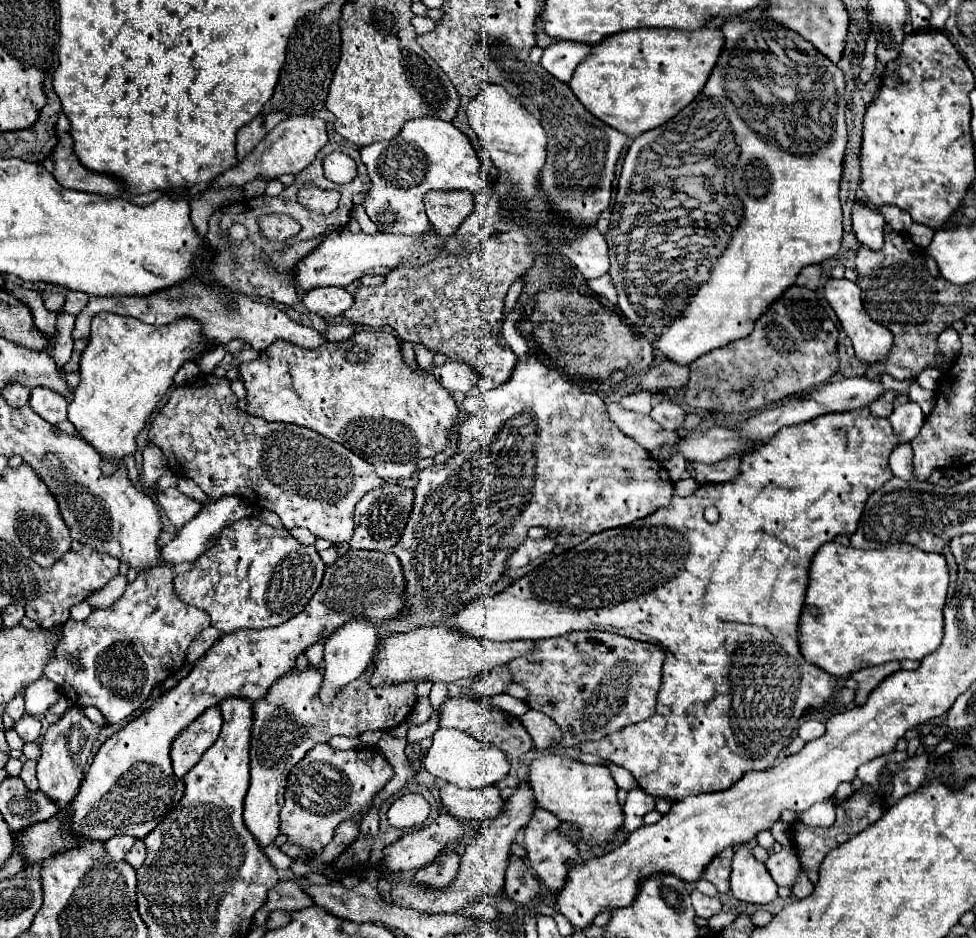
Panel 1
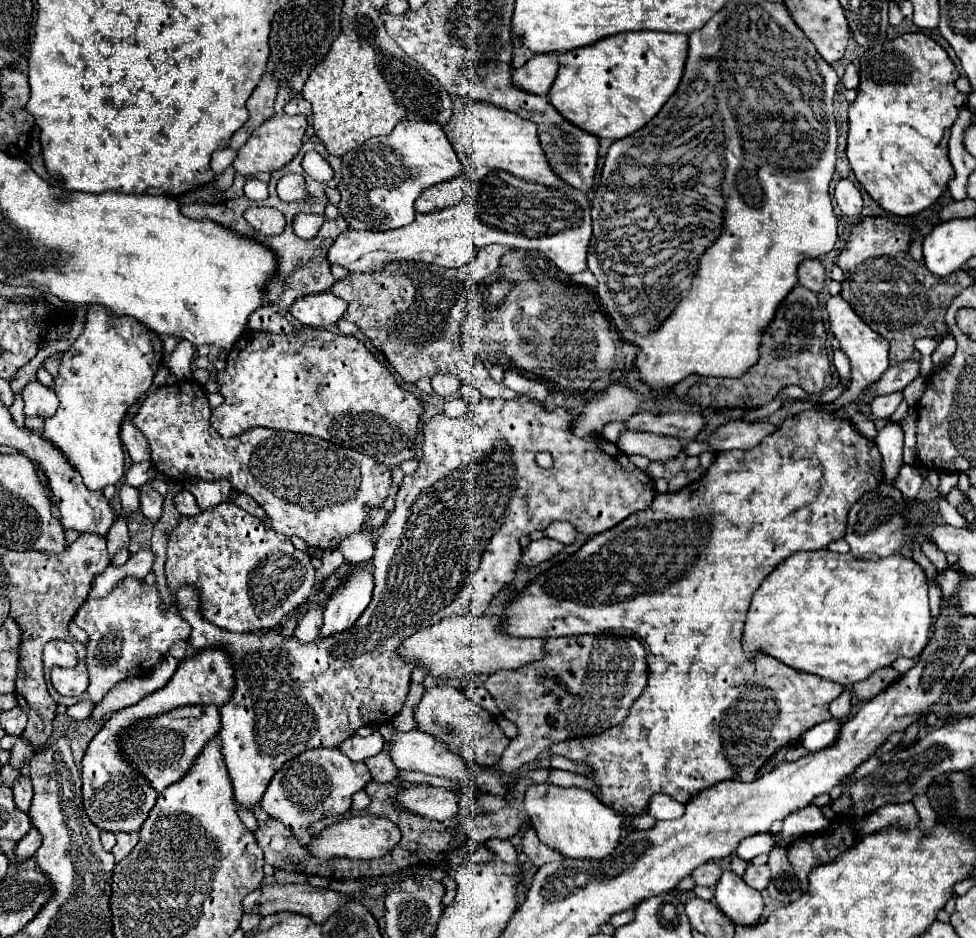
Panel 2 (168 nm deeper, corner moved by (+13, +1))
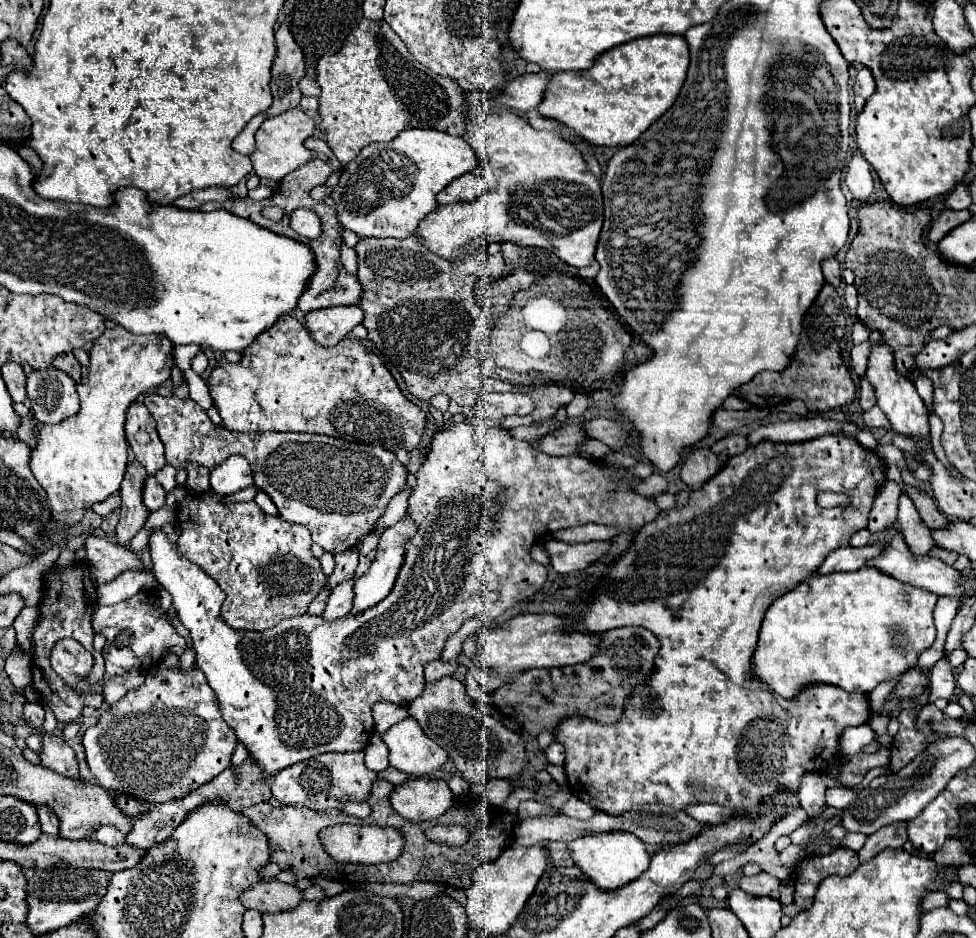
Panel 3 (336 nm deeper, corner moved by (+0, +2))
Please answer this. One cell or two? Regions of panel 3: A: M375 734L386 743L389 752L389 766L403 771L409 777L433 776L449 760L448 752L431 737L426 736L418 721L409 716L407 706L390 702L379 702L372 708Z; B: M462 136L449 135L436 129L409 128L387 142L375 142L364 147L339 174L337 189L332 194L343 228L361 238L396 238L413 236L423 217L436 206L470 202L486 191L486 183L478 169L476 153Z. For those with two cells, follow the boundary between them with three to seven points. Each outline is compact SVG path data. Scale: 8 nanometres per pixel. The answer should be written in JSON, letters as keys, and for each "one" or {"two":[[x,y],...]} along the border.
{"A":{"two":[[408,716],[395,722],[379,734]]},"B":{"two":[[475,171],[468,171],[454,178],[435,197],[437,205]]}}

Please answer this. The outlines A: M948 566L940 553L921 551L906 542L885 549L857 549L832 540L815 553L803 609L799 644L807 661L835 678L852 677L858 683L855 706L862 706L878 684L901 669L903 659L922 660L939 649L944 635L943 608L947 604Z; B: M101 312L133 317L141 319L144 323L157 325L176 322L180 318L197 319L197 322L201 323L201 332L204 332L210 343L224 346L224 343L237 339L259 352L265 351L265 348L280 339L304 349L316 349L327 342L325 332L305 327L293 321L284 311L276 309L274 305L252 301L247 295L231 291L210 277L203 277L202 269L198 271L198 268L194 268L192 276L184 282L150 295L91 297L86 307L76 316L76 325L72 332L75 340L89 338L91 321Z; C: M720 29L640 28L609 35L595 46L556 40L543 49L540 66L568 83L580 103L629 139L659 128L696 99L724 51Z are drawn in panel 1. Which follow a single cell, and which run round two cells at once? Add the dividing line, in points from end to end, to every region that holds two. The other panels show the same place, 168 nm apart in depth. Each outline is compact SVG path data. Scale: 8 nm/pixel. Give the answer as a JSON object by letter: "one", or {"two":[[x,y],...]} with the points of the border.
{"A":{"two":[[898,662],[892,660],[878,665],[859,668],[850,676]]},"B":"one","C":{"two":[[592,46],[589,53],[573,70],[569,82]]}}

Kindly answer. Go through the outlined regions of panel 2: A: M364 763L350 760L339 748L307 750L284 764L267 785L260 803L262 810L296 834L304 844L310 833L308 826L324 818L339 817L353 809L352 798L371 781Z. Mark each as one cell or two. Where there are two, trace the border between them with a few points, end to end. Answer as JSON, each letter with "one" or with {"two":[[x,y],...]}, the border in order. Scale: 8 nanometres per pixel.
{"A":"one"}

